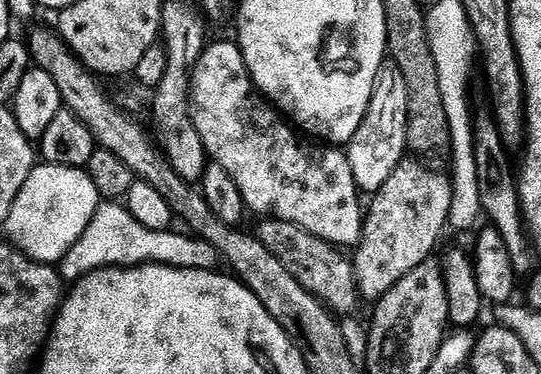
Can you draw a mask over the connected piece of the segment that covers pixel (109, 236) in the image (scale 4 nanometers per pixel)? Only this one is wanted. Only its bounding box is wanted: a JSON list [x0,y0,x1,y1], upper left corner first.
[58,206,218,282]

